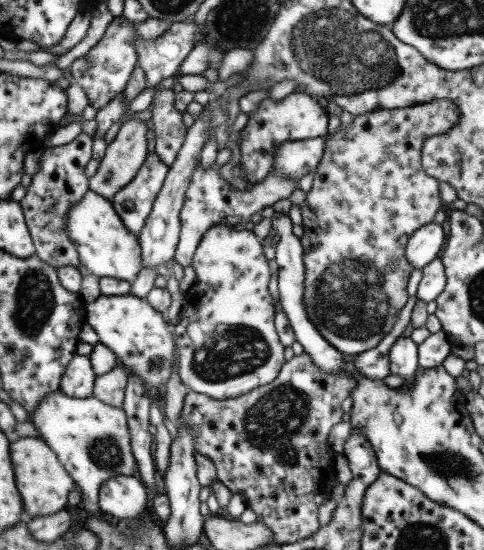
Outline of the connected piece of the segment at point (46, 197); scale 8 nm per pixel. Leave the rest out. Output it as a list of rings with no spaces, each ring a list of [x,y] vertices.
[[[80,133],[66,145],[43,149],[38,159],[38,170],[31,175],[30,183],[25,188],[25,194],[19,200],[35,256],[54,269],[71,265],[79,271],[82,278],[88,275],[89,271],[80,263],[75,245],[67,234],[65,215],[89,190],[84,165],[91,158],[91,140],[88,135]]]

